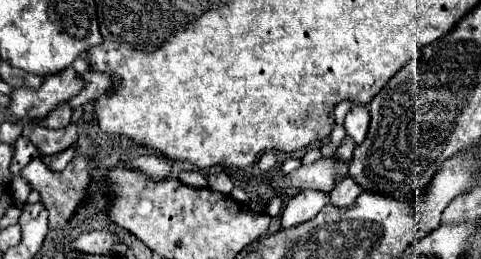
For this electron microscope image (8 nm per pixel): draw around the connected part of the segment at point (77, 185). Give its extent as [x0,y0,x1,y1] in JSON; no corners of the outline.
[21,156,99,228]

